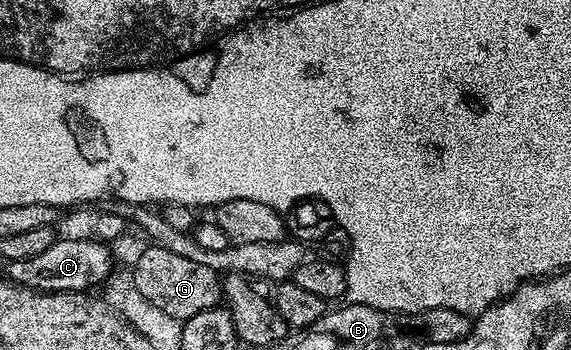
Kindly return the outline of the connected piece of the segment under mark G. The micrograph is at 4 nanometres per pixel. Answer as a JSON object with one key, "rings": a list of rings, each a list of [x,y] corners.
{"rings":[[[151,246],[148,250],[144,250],[140,260],[132,267],[132,271],[140,294],[152,305],[158,306],[165,315],[172,315],[183,322],[204,310],[219,307],[223,299],[219,273],[204,266],[203,263],[192,262],[191,259],[172,254],[169,250]]]}

